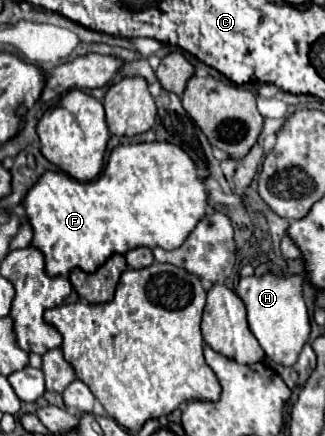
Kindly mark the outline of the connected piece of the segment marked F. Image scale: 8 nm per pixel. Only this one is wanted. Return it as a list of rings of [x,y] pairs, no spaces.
[[[142,142],[116,146],[110,152],[104,174],[90,182],[78,182],[64,172],[44,172],[28,192],[24,206],[34,230],[32,246],[42,250],[46,272],[50,276],[68,276],[74,268],[96,272],[112,254],[126,254],[132,248],[178,248],[188,238],[188,232],[206,216],[208,190],[196,172],[196,162],[180,146],[170,142]]]

